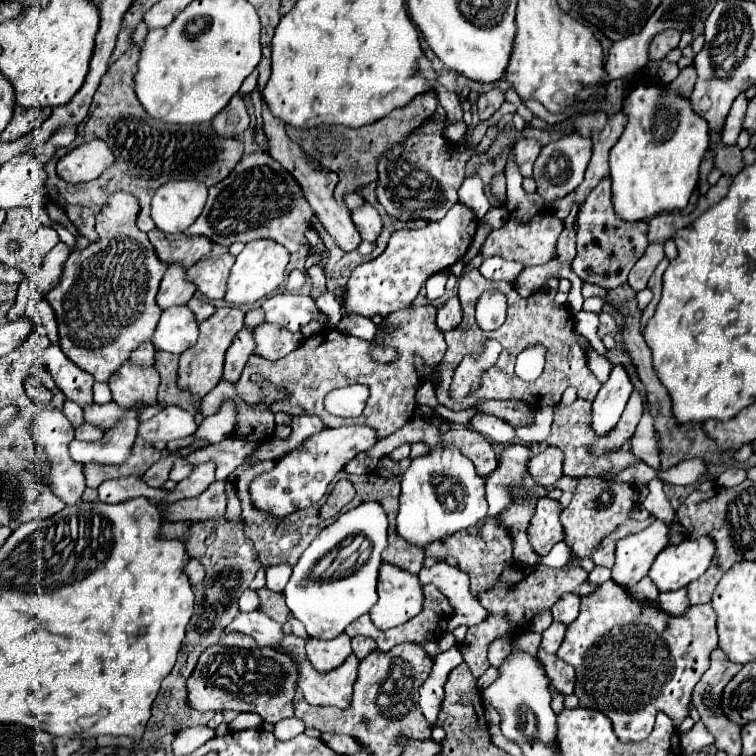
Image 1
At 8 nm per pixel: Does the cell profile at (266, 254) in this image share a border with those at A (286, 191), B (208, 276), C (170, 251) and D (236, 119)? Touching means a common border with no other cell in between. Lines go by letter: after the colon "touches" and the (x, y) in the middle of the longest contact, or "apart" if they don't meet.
A: touches (271, 240)
B: touches (228, 278)
C: apart
D: apart

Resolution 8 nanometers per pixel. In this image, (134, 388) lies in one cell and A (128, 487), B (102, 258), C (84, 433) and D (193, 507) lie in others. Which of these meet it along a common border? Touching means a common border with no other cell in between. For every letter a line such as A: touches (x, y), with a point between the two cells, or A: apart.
A: apart
B: touches (115, 371)
C: apart
D: apart

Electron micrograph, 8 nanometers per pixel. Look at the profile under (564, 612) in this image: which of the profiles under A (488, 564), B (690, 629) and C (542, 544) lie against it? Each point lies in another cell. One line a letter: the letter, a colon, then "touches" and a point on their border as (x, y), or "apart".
A: touches (562, 595)
B: touches (579, 612)
C: apart

